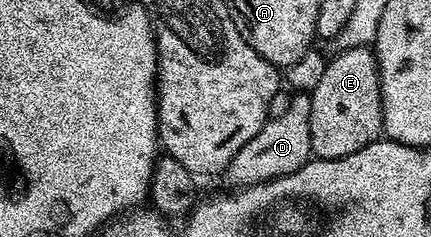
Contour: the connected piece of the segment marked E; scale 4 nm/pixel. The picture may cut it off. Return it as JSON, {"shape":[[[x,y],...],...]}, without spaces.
{"shape":[[[370,45],[353,47],[348,50],[340,50],[335,54],[336,58],[324,68],[315,82],[315,87],[309,90],[311,95],[311,107],[309,108],[309,136],[311,137],[311,153],[316,158],[340,158],[349,156],[353,152],[361,152],[369,144],[380,141],[383,134],[383,101],[381,100],[381,88],[379,87],[379,65],[375,59],[374,49]]]}

